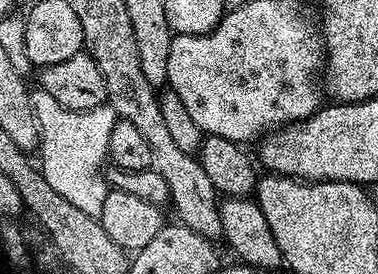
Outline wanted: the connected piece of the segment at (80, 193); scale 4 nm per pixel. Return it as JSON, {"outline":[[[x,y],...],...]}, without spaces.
{"outline":[[[40,87],[30,92],[29,102],[41,136],[39,168],[47,183],[51,183],[51,188],[58,195],[63,195],[71,207],[79,207],[79,211],[100,218],[107,183],[102,174],[101,177],[97,174],[97,168],[109,156],[111,131],[119,120],[116,111],[108,103],[94,109],[71,111],[63,107],[63,103],[55,103],[54,97],[47,95],[47,91]]]}

